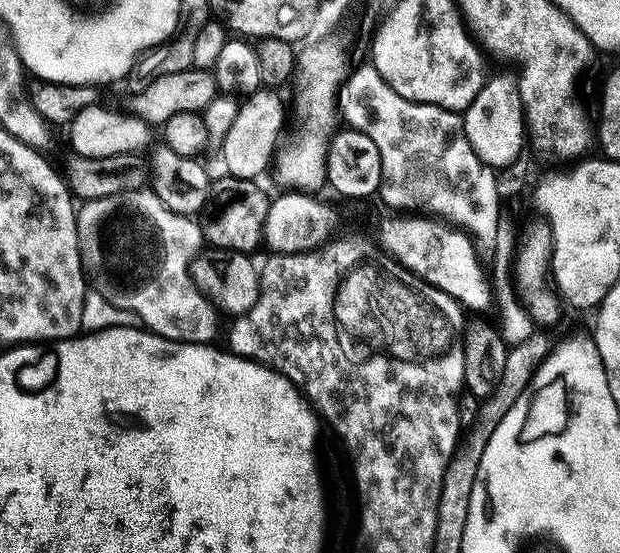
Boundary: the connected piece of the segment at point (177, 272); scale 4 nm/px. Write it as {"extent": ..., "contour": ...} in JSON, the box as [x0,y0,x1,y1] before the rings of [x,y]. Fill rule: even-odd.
{"extent":[131,213,220,345],"contour":[[[178,213],[176,217],[171,217],[171,225],[175,225],[175,233],[179,233],[181,243],[175,241],[176,244],[171,245],[171,257],[167,257],[167,265],[163,265],[163,278],[151,285],[150,289],[143,288],[144,294],[135,293],[135,297],[131,297],[131,305],[135,305],[135,313],[143,320],[144,326],[158,337],[205,345],[216,340],[214,337],[219,329],[220,314],[207,297],[199,292],[191,278],[191,260],[205,245],[200,222],[192,218],[179,221],[181,216]]]}

